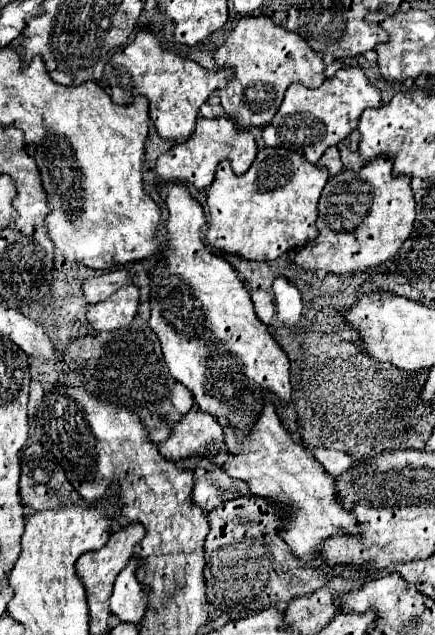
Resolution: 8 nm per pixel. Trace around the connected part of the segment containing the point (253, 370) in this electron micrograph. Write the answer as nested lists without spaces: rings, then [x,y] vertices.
[[[184,184],[158,186],[160,196],[168,208],[168,242],[162,252],[162,260],[152,272],[150,284],[150,328],[156,332],[164,362],[170,374],[182,382],[204,412],[216,416],[218,422],[230,422],[240,430],[250,430],[252,422],[262,412],[264,390],[272,390],[282,402],[290,400],[290,362],[268,328],[258,320],[250,294],[238,272],[222,258],[212,254],[202,242],[202,228],[206,224],[202,206],[192,198]]]

